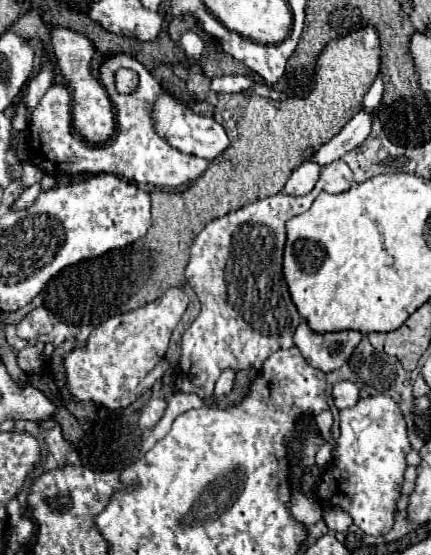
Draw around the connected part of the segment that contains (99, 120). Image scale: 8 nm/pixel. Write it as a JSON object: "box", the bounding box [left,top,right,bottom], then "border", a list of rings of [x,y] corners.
{"box":[51,27,115,144],"border":[[[55,27],[51,30],[51,46],[55,58],[55,64],[67,86],[72,88],[72,126],[75,132],[91,142],[91,144],[105,144],[113,134],[115,134],[115,114],[113,104],[105,92],[105,88],[101,86],[97,78],[91,76],[91,58],[95,52],[93,42],[86,36],[76,33],[63,27]]]}

